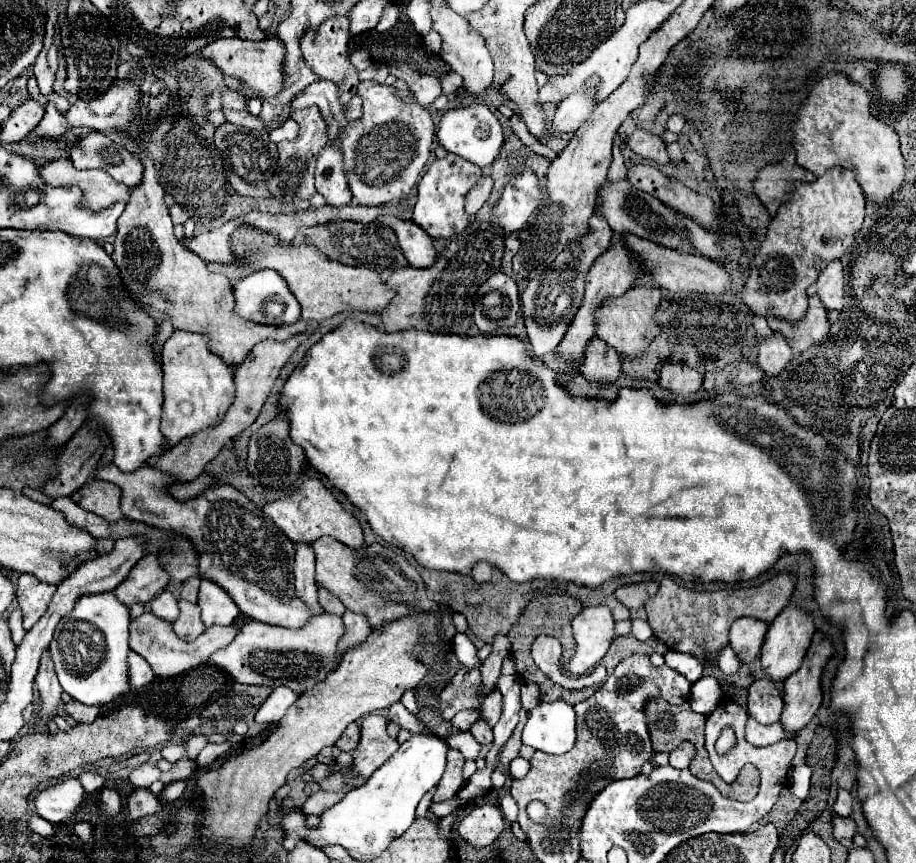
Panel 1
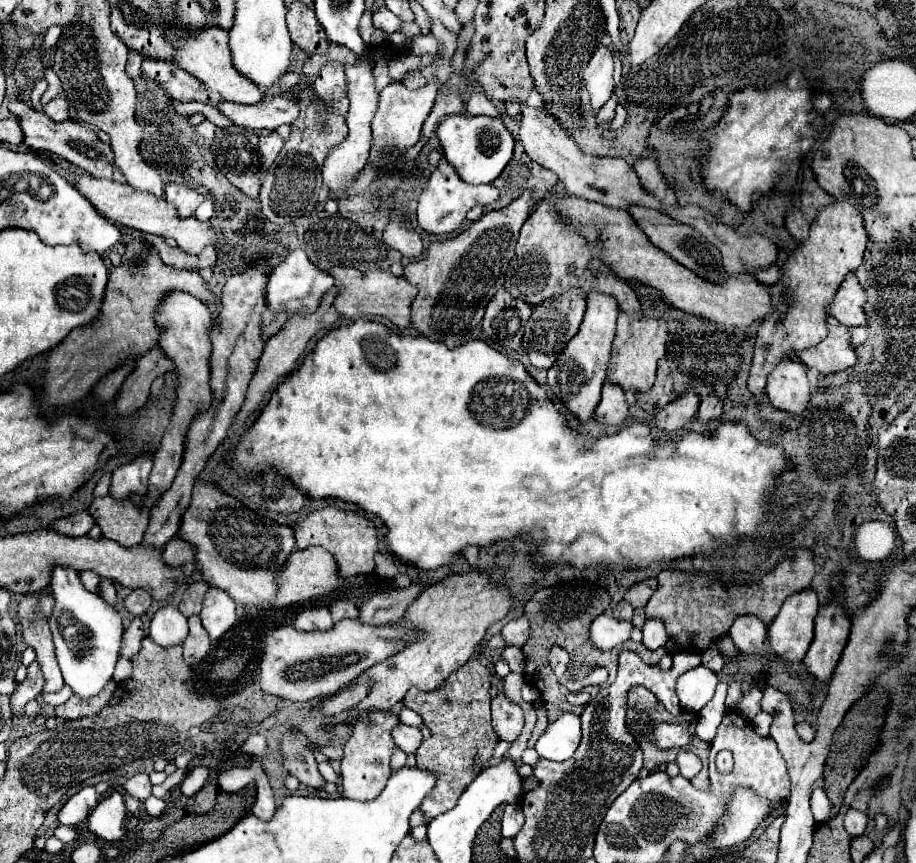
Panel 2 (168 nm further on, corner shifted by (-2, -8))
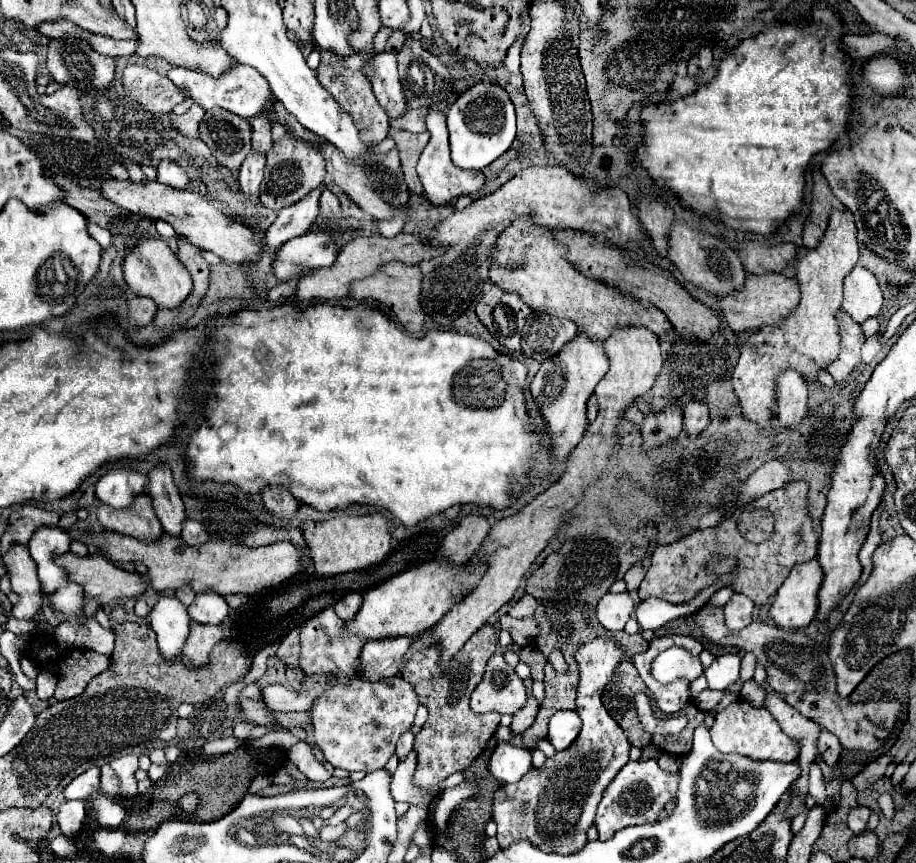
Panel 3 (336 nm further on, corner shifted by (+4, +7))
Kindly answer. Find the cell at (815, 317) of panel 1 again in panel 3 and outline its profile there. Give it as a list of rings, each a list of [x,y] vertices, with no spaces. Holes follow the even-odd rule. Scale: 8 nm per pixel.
[[[837,312],[837,324],[841,332],[841,352],[833,364],[827,364],[827,372],[835,378],[835,382],[841,382],[851,374],[851,370],[861,360],[861,346],[865,342],[865,336],[861,332],[861,326],[847,316],[847,312]]]

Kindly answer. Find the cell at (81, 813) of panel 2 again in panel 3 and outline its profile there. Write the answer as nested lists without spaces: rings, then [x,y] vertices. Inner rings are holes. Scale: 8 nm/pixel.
[[[89,768],[81,776],[73,778],[71,784],[63,790],[65,800],[87,800],[101,792],[99,788],[99,768]]]

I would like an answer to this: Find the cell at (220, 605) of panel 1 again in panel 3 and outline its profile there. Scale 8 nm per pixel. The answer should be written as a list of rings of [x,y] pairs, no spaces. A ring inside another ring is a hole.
[[[203,590],[195,596],[195,602],[189,606],[191,620],[199,624],[221,624],[229,614],[227,600],[211,590]]]

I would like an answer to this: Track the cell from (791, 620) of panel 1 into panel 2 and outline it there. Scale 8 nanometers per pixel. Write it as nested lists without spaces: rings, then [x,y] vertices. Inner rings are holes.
[[[803,589],[789,595],[769,625],[771,649],[789,663],[803,661],[813,641],[813,621],[819,609],[819,601],[813,589]]]

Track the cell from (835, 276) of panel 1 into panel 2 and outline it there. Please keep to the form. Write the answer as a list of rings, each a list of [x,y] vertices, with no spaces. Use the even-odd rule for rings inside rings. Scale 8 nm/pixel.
[[[849,275],[849,279],[841,283],[833,303],[829,305],[829,315],[833,315],[839,323],[847,327],[867,325],[865,303],[867,303],[865,289],[859,285],[855,275]]]

